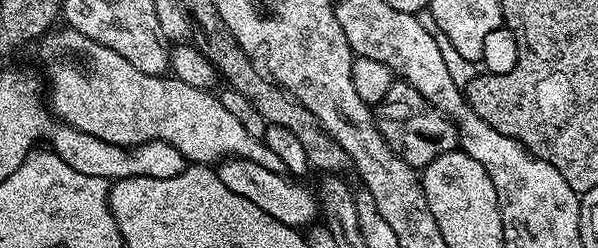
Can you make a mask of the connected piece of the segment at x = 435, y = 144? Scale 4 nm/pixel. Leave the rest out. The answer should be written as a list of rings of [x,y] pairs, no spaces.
[[[399,79],[393,80],[385,97],[375,106],[374,120],[391,149],[417,171],[424,170],[434,163],[438,155],[448,153],[458,145],[455,123],[445,113],[439,113],[426,98],[418,95],[410,83]]]

